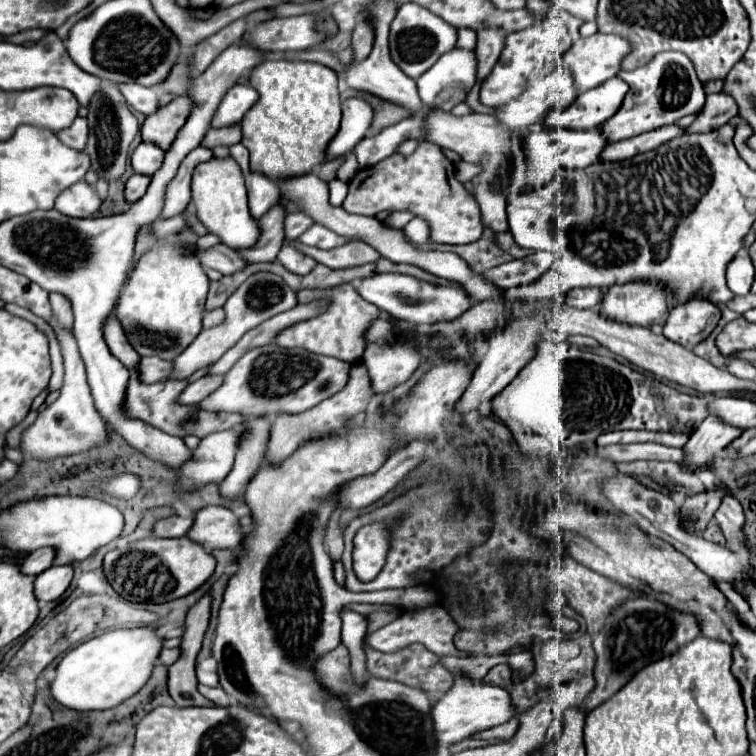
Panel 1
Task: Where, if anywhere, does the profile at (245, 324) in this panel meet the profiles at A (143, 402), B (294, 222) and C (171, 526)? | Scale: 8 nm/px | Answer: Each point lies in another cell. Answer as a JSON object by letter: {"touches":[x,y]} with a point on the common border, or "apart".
{"A":{"touches":[179,379]},"B":"apart","C":"apart"}

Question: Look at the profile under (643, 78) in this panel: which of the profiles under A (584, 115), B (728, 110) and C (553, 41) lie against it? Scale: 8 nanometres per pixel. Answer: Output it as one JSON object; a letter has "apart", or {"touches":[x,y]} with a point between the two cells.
{"A":{"touches":[620,104]},"B":{"touches":[703,104]},"C":"apart"}

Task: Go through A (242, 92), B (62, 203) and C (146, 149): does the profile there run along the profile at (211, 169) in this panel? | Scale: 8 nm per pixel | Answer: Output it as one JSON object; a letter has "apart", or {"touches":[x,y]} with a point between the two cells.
{"A":"apart","B":"apart","C":"apart"}

